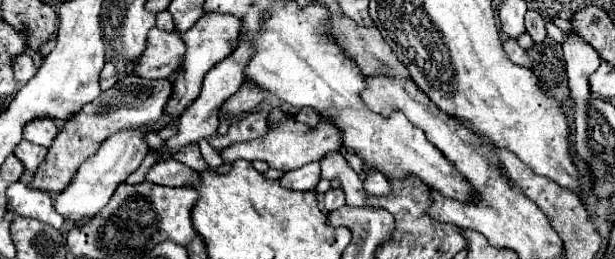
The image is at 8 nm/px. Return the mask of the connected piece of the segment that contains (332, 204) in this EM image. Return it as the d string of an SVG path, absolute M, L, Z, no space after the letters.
M342 188L328 190L328 192L326 192L326 196L324 196L324 206L326 206L328 212L338 210L338 208L344 206L344 204L346 204L346 200L344 200L344 192L342 192Z

